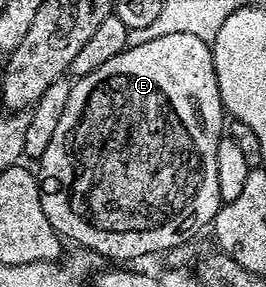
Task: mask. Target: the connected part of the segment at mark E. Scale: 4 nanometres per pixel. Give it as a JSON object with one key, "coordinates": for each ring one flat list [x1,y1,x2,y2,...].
{"coordinates":[[188,33,176,35,160,35,160,39,148,39,148,43,131,45,120,55,112,55,108,63,96,67,88,75,77,78,70,86,68,103,64,103,64,115,60,115,60,124,52,135,52,143,48,143,48,151,40,158,40,188,42,190,42,206,44,215,48,215,48,223,67,242,75,246,91,249,99,258,111,257,114,263,130,263,133,257,146,257,149,253,165,254,177,245,187,244,193,233,213,222,214,216,222,208,224,202,220,195,220,183,216,179,216,147,224,135,224,110,220,99,220,87,216,83,216,67,214,66,213,48,204,39]]}

